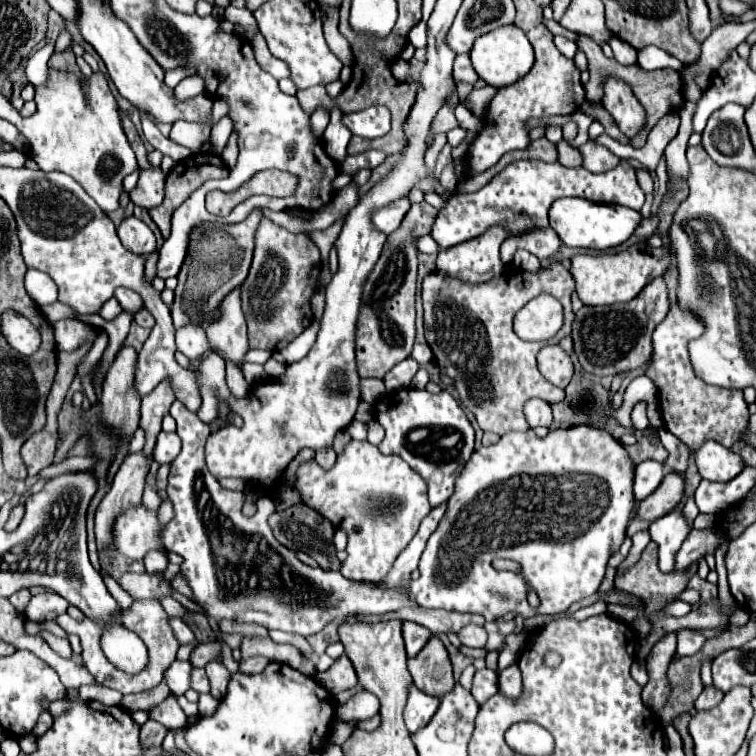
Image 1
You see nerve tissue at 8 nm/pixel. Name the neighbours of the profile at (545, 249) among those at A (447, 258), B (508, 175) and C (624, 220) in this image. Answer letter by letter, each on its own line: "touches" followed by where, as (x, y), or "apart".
A: touches (500, 251)
B: touches (528, 230)
C: touches (556, 234)

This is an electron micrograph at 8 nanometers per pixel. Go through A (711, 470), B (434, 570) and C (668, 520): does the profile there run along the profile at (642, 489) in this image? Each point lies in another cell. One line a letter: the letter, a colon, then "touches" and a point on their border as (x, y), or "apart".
A: apart
B: touches (632, 485)
C: apart

